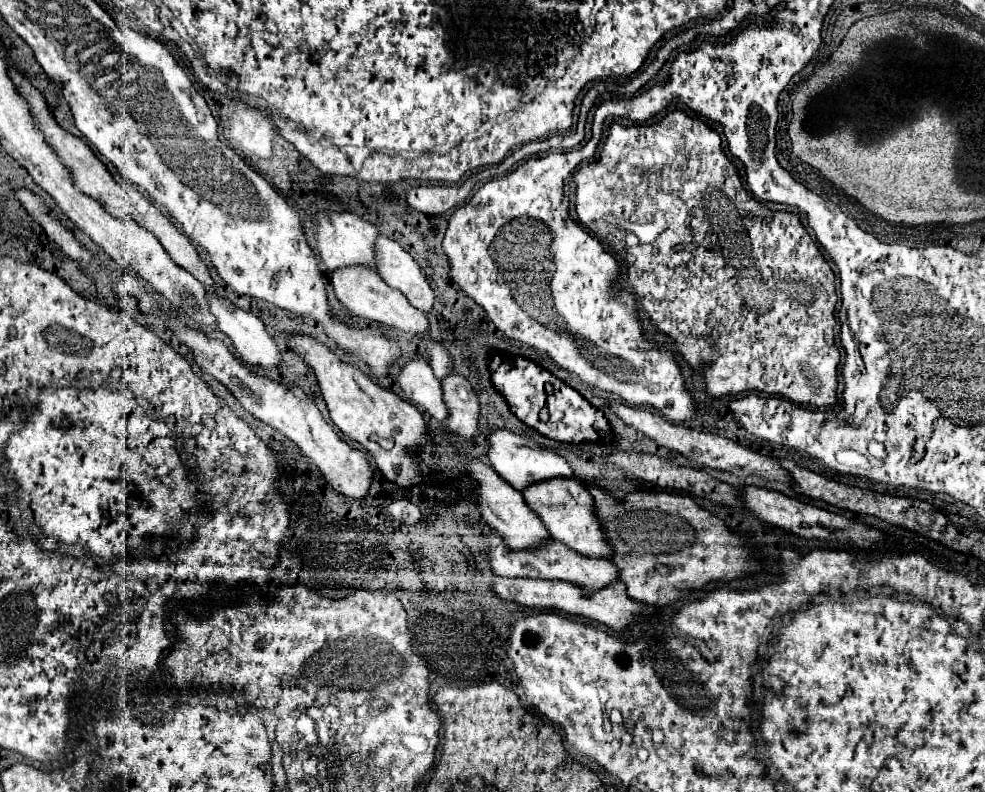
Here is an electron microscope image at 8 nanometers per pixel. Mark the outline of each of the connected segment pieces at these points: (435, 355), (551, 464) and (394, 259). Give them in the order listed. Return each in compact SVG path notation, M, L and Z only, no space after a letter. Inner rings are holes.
M426 342L426 348L428 348L428 354L430 354L428 362L430 362L436 378L444 378L446 374L450 374L452 368L450 368L448 352L440 344L434 344L434 342Z
M498 428L498 430L490 430L488 436L488 462L492 464L492 468L516 490L522 490L522 486L528 486L530 482L540 482L546 478L570 478L572 476L572 468L568 466L568 462L554 454L548 448L542 448L538 444L534 444L532 440L518 436L510 430Z
M378 236L374 242L374 266L384 282L400 290L412 306L422 312L428 312L434 302L434 292L420 272L416 260L402 250L402 246L388 238Z

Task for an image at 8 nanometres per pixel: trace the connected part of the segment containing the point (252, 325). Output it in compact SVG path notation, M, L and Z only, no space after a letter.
M206 290L206 300L208 300L208 306L210 306L210 312L214 314L216 318L216 326L220 332L224 332L236 346L236 352L240 354L240 358L246 362L246 364L252 364L252 366L260 366L260 368L278 368L278 362L280 362L280 352L278 352L278 346L276 342L268 336L264 324L260 318L252 316L250 312L244 312L240 310L236 304L232 304L230 300L224 300L220 294L212 292L212 290Z

